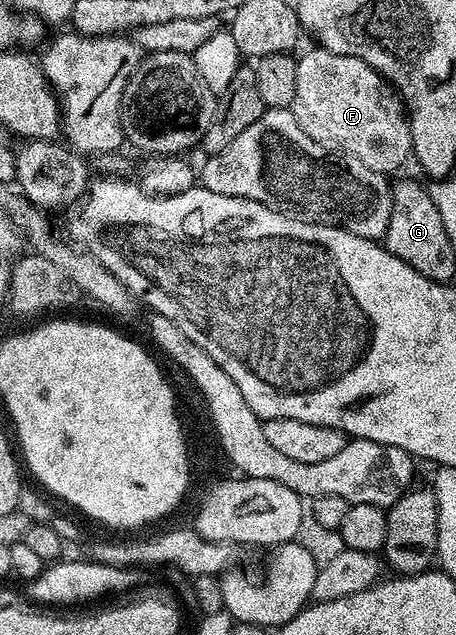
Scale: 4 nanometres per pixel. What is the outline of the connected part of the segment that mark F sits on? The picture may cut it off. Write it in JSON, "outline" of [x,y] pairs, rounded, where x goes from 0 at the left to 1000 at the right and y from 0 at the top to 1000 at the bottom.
{"outline":[[[702,71],[686,72],[669,88],[651,93],[647,153],[638,170],[647,191],[656,191],[664,209],[673,209],[673,216],[695,225],[711,225],[715,231],[770,247],[787,247],[787,254],[796,254],[805,266],[846,279],[860,277],[860,269],[871,269],[888,255],[899,255],[906,243],[897,183],[879,151],[833,112],[805,102],[805,96],[726,83]]]}

